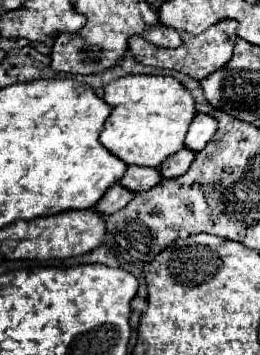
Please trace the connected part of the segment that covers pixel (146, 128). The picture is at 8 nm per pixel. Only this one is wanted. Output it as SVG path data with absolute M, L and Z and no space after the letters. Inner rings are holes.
M124 76L112 80L104 88L104 102L112 106L104 130L100 134L102 146L116 154L124 164L160 166L170 154L184 148L184 136L196 116L190 92L172 76Z

